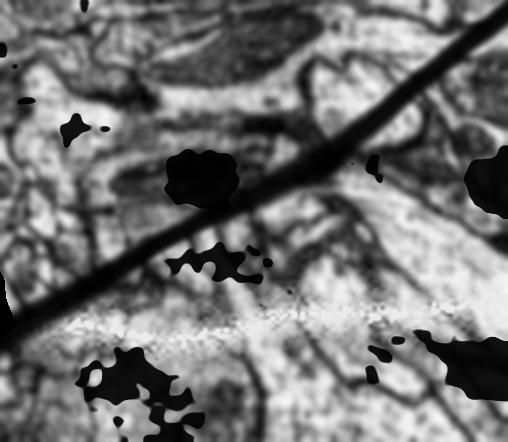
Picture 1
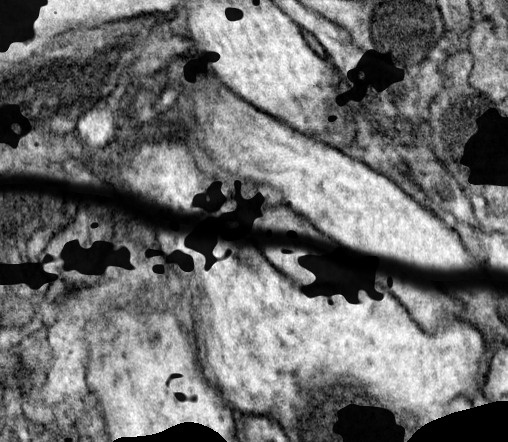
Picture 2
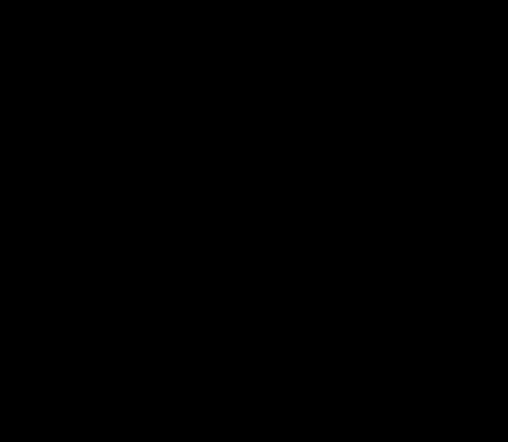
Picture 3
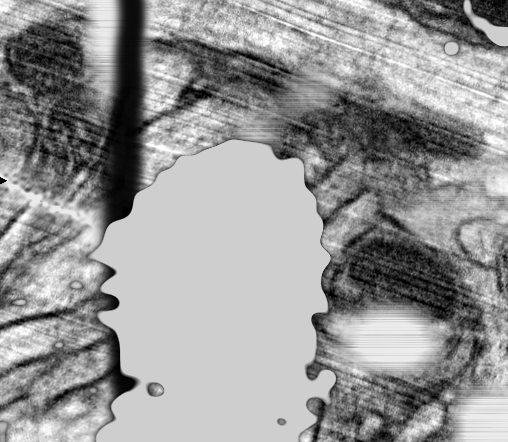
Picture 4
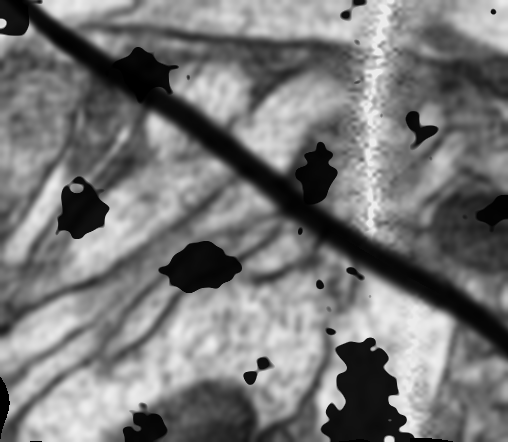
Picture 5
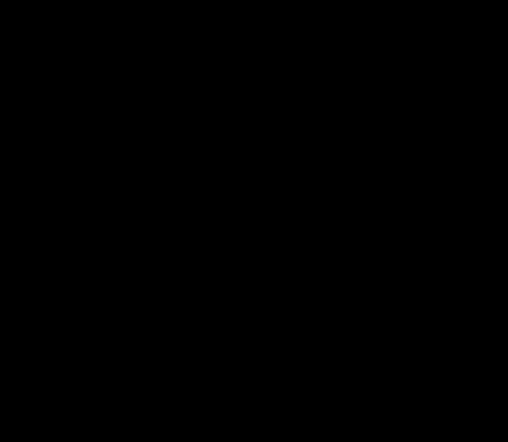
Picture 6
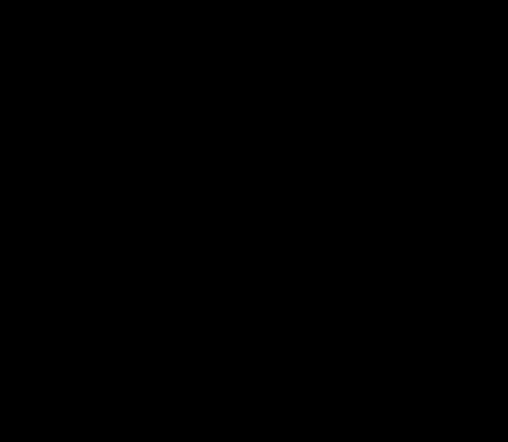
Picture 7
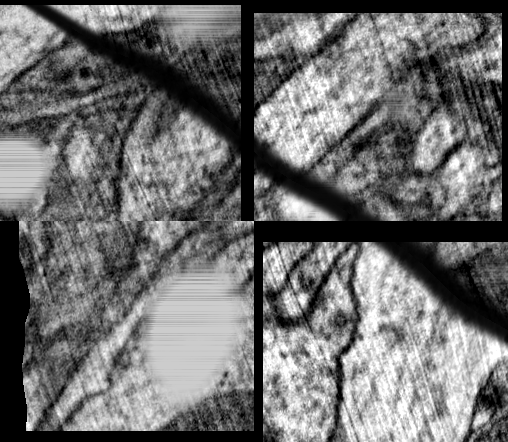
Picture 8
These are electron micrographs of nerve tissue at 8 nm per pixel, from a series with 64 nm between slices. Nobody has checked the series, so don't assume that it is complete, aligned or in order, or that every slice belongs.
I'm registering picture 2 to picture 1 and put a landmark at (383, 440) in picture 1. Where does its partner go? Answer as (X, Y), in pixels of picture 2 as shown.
(332, 338)

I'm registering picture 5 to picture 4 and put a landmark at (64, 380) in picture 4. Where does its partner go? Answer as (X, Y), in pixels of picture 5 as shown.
(118, 341)

